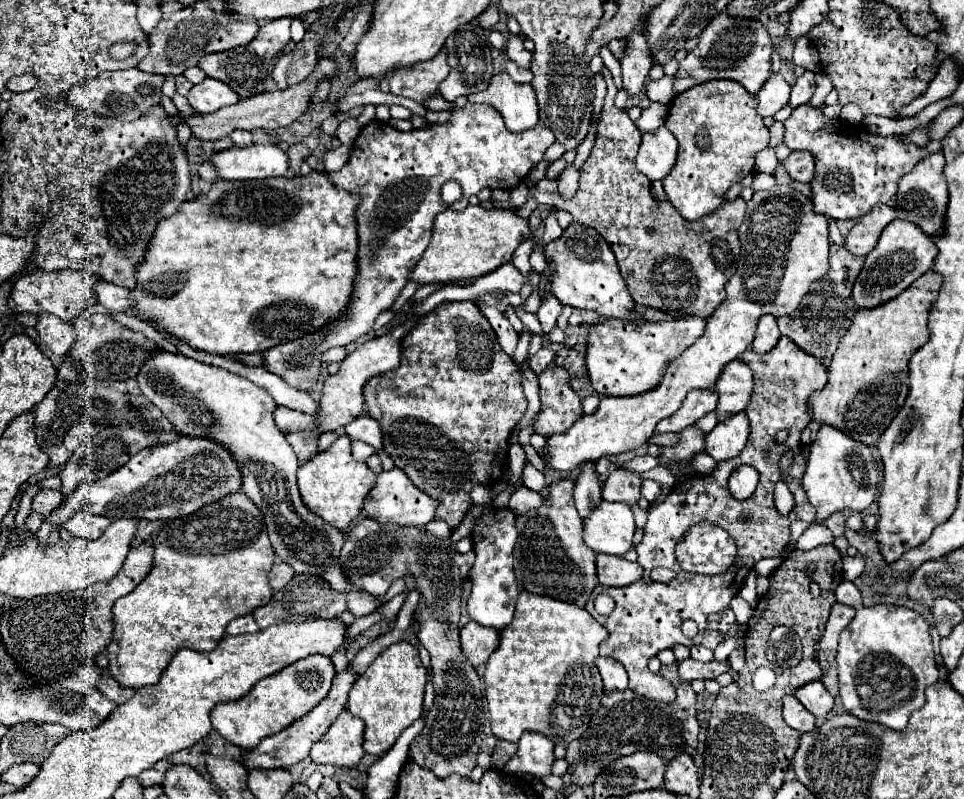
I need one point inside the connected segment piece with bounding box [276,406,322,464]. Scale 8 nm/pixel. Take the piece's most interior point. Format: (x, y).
(299, 429)

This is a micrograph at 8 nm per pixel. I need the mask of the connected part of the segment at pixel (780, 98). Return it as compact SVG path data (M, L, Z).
M772 74L758 92L758 114L762 118L774 116L780 108L788 104L788 98L790 98L788 82L780 74Z

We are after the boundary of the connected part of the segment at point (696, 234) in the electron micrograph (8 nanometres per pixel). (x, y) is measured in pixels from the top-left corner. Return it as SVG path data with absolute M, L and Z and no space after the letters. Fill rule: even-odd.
M604 67L601 74L606 81L607 94L602 108L602 118L598 122L596 142L588 160L580 168L580 188L576 196L570 202L566 202L566 210L574 216L574 222L594 228L610 244L618 260L620 274L624 276L636 304L652 306L674 316L696 314L708 318L724 300L724 286L736 272L736 260L740 254L738 226L744 220L746 202L742 196L738 196L734 200L724 202L722 208L704 216L702 220L688 222L676 212L676 208L670 202L656 200L650 194L650 180L644 174L636 172L636 154L642 132L634 124L634 120L630 120L626 110L618 110L614 106L614 96L618 90L614 86L611 72Z

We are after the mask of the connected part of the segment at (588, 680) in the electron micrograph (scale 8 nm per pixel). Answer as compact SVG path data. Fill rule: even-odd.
M520 592L516 600L514 620L508 624L508 628L504 628L504 632L500 632L500 646L486 662L484 682L494 736L508 742L518 742L524 730L532 730L544 734L554 742L562 738L566 744L576 740L588 728L588 722L600 706L600 698L604 694L596 658L598 644L606 640L606 636L608 632L584 608L570 606L548 596Z

